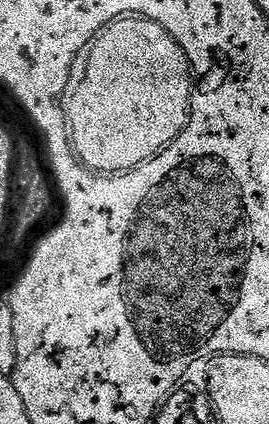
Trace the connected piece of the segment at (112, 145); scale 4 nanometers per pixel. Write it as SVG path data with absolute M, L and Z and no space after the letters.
M140 16L114 20L88 45L84 60L81 81L72 85L67 96L67 119L73 153L90 172L130 172L158 156L179 138L189 121L189 108L183 106L183 97L186 99L192 95L195 88L183 78L185 59L180 46L167 30L163 30L163 26L159 26L159 22L142 20Z

